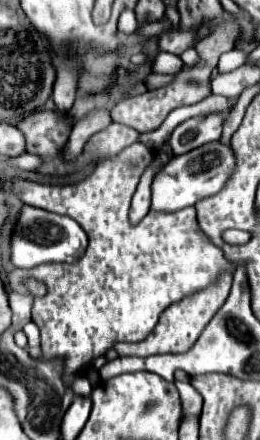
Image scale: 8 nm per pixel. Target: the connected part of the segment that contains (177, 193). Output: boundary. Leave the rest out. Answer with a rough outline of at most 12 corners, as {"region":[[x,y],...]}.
{"region":[[230,143],[172,157],[152,209],[178,211],[218,193],[236,169]]}

